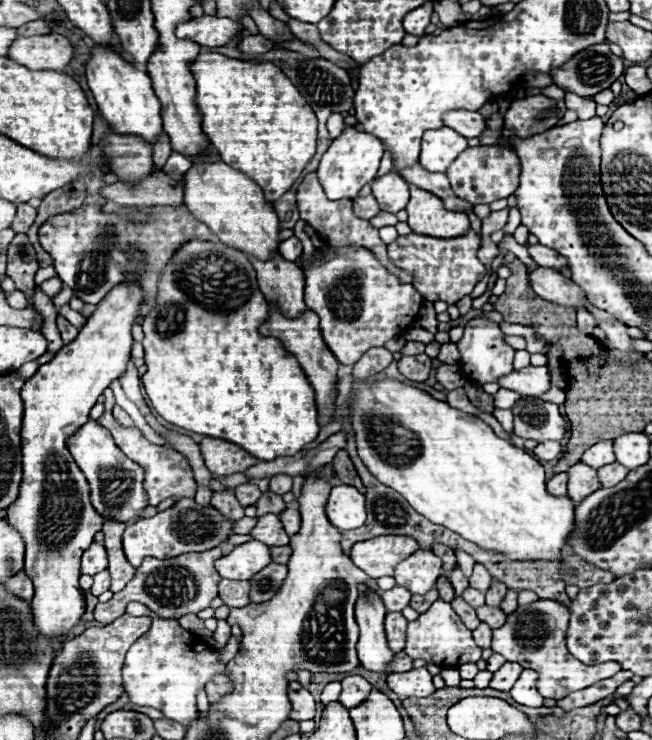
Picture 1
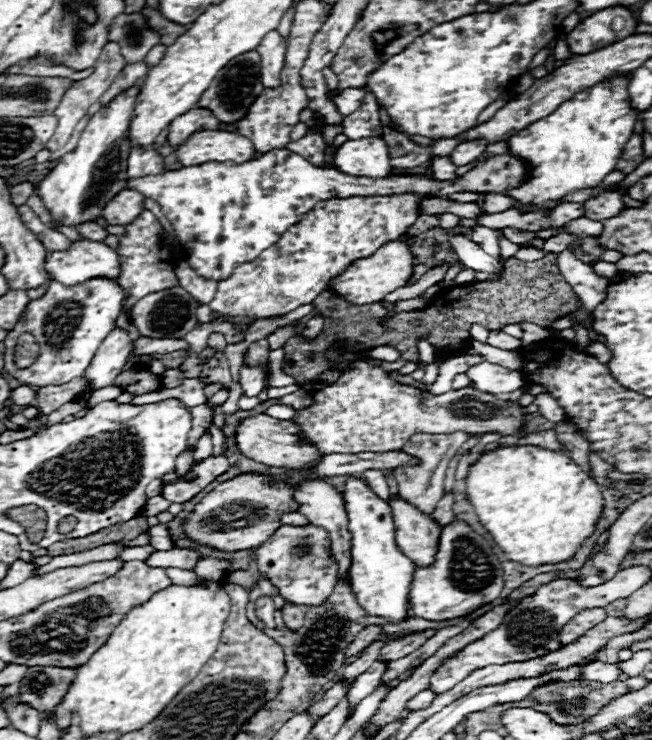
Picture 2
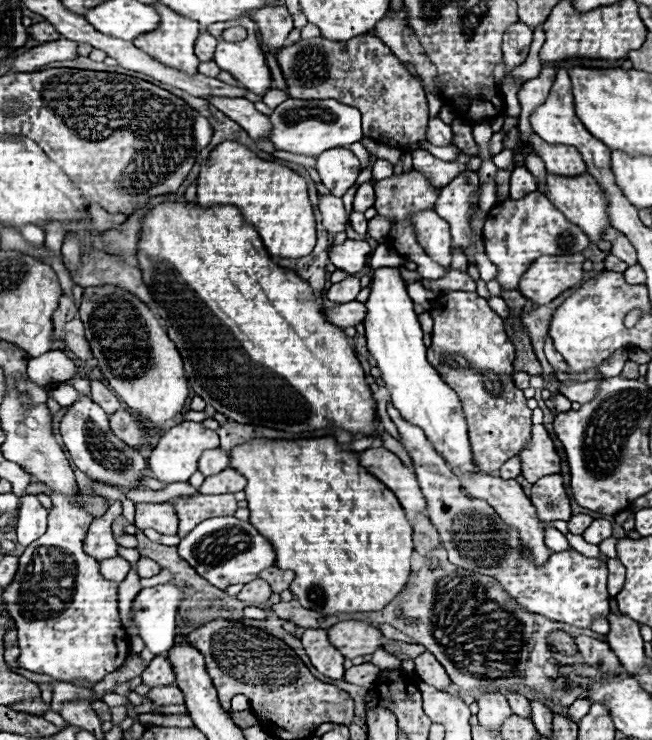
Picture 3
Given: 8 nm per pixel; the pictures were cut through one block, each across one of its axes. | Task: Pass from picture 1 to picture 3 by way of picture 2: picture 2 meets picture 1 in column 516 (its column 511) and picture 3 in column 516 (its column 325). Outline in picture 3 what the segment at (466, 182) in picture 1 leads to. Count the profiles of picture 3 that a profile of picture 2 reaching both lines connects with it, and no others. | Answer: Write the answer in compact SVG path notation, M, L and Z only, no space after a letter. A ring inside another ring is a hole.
M522 166L522 168L514 168L512 178L510 178L510 198L512 200L520 200L526 194L536 190L536 178Z

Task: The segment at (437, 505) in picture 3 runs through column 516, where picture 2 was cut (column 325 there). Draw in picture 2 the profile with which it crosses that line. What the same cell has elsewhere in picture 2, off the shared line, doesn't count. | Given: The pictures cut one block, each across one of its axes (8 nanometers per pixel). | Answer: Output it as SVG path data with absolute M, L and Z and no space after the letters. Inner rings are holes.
M280 526L266 544L256 548L256 564L262 576L266 576L274 588L290 604L318 606L326 602L338 582L338 564L330 554L330 540L324 528L318 526Z

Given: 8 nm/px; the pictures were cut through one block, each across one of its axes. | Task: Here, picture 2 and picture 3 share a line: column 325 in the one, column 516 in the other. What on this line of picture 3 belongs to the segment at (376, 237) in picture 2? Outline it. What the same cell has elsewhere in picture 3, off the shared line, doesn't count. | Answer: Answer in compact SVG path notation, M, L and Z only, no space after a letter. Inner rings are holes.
M532 192L522 200L506 200L502 204L496 204L486 216L482 240L484 240L484 254L498 270L494 280L502 286L502 290L518 290L522 274L540 256L578 254L590 244L586 240L586 234L582 234L582 230L570 224L562 216L562 212L554 208L552 202L540 192Z

